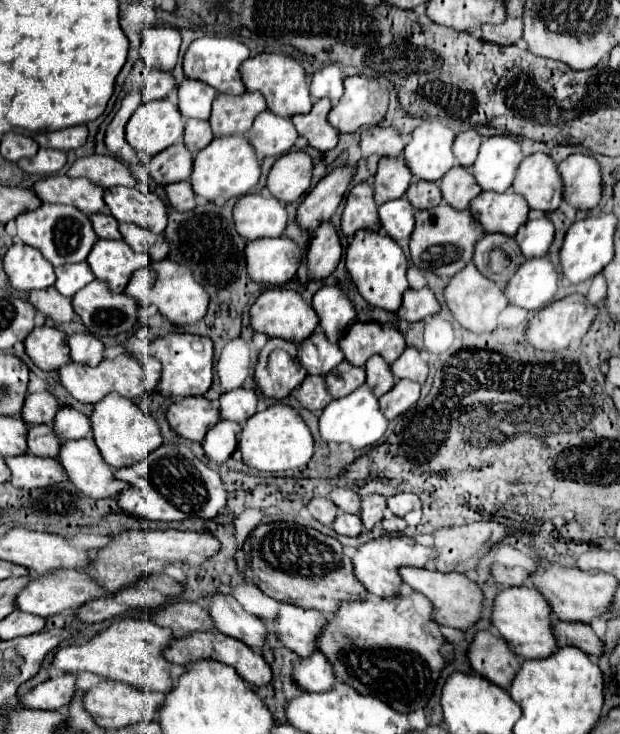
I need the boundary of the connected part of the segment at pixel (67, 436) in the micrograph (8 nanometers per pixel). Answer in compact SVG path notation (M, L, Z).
M60 408L56 418L54 418L54 434L58 434L58 438L64 442L68 440L80 440L90 432L90 420L88 416L80 414L74 408Z

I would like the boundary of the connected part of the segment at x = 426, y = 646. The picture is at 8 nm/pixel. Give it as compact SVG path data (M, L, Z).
M418 592L396 600L368 598L362 602L346 602L340 604L336 620L330 618L322 638L318 638L318 648L332 662L338 680L408 714L428 704L448 664L440 652L446 638L440 632L440 624L432 618L432 612L430 600Z

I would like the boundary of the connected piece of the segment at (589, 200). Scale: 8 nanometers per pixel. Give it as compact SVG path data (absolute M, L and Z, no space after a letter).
M570 154L558 164L562 176L562 196L576 210L592 210L602 196L602 176L598 162L588 154Z

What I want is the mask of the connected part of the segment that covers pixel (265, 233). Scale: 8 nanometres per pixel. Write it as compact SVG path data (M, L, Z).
M246 194L234 204L234 226L246 240L276 238L284 232L286 224L286 208L272 196Z

